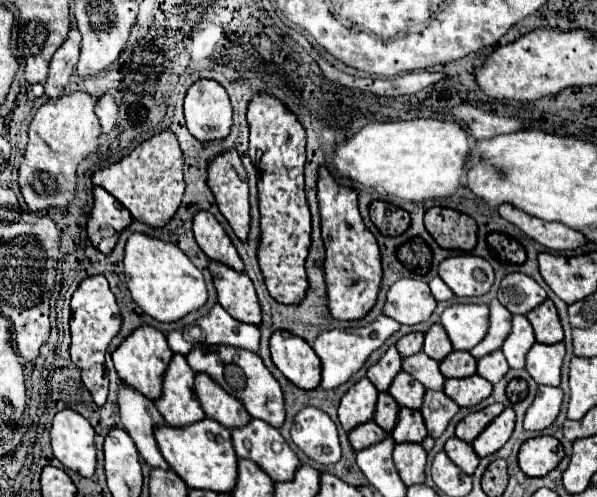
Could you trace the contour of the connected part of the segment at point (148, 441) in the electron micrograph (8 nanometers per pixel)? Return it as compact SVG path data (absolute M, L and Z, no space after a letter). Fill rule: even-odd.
M121 383L119 389L119 409L121 409L121 423L123 429L133 439L135 447L139 449L139 455L145 459L151 467L169 469L167 461L163 459L157 441L155 441L155 429L163 427L163 417L159 415L153 401L147 397L135 393L135 389L127 389Z

